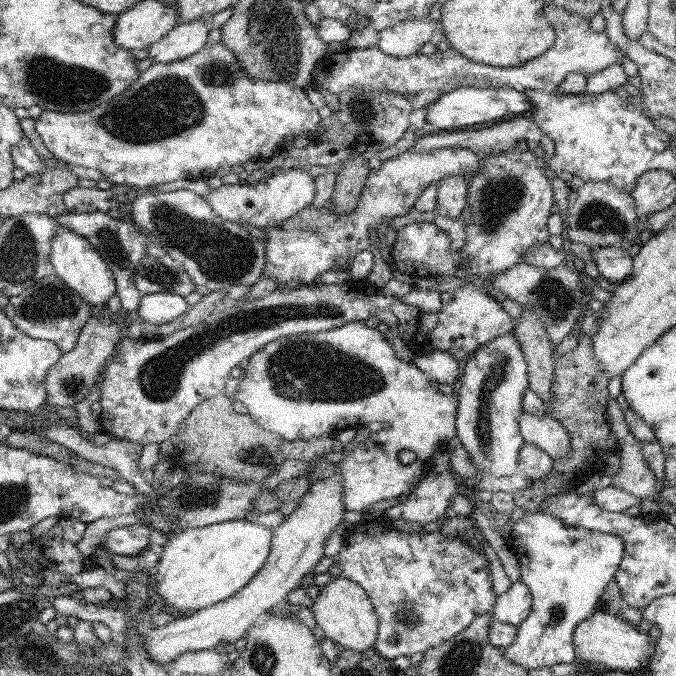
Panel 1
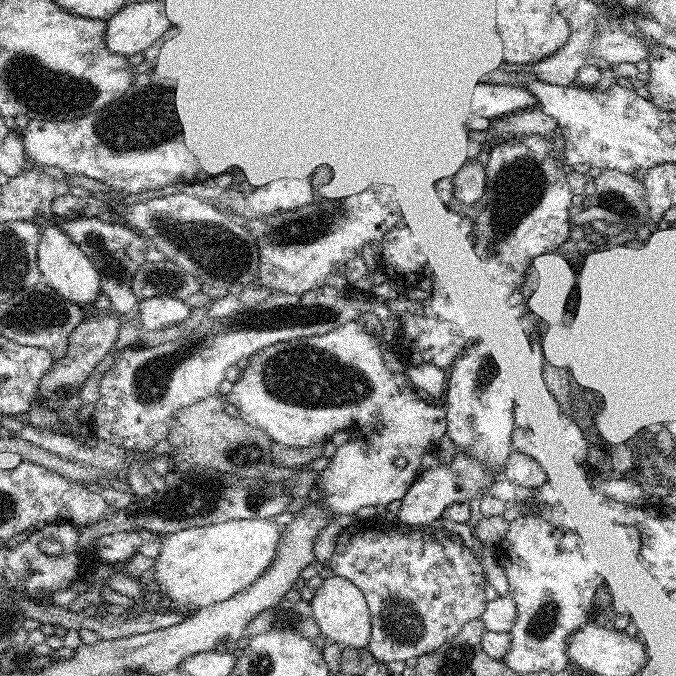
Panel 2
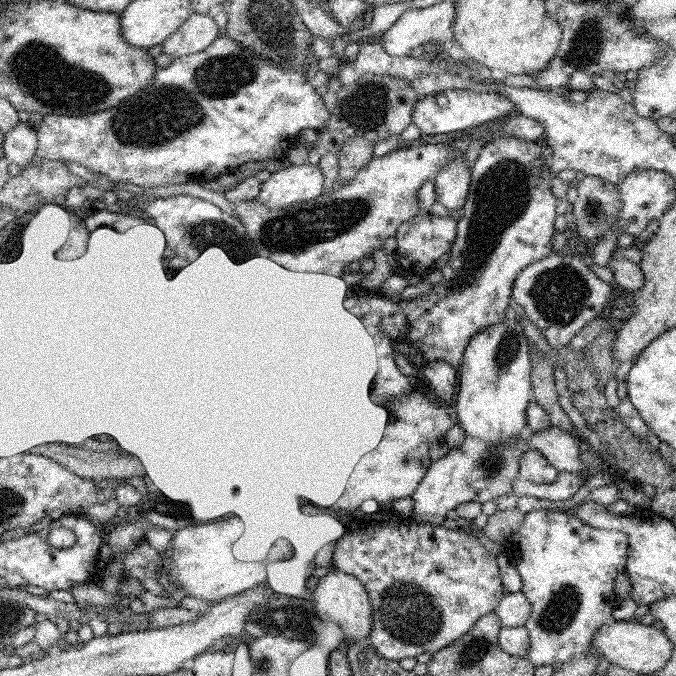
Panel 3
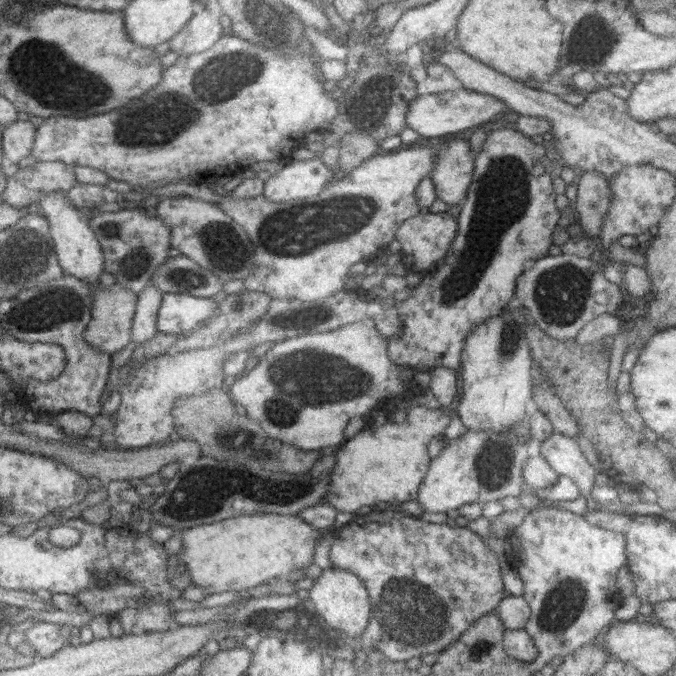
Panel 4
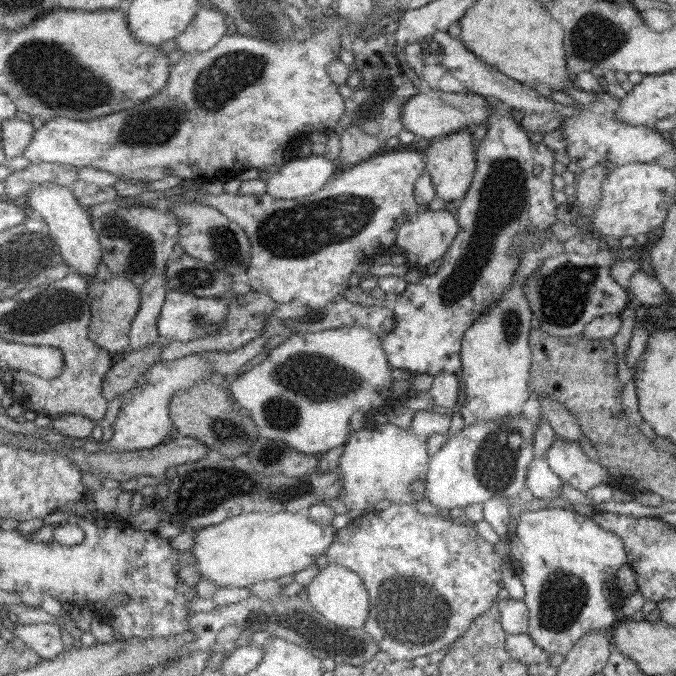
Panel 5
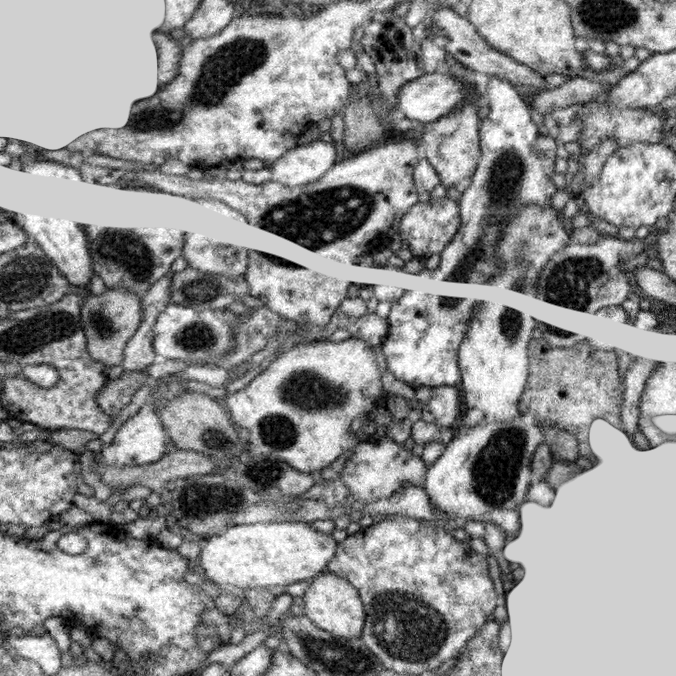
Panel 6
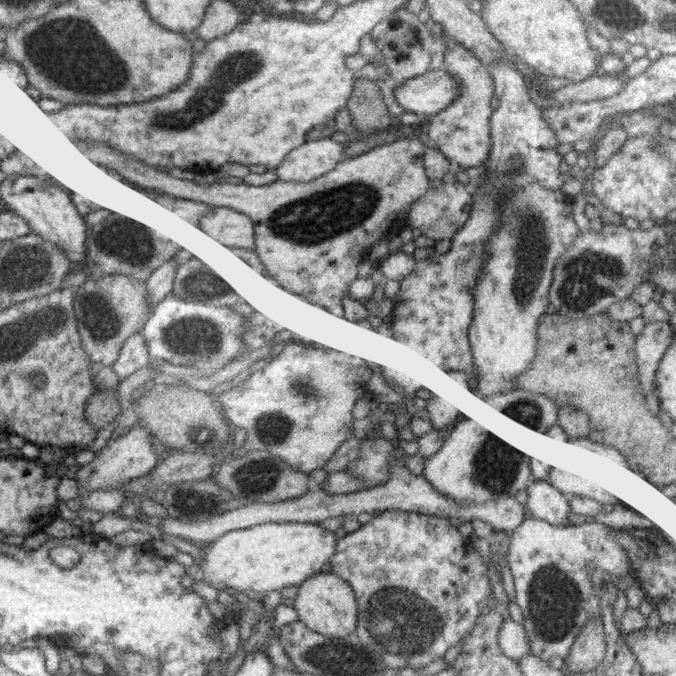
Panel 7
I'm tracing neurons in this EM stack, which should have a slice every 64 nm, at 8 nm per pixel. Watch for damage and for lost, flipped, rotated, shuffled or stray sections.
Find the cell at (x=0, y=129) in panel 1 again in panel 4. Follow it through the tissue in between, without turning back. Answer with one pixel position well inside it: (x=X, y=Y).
(x=0, y=108)

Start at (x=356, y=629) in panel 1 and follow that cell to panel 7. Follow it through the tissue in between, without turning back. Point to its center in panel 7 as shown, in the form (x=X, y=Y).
(x=327, y=604)

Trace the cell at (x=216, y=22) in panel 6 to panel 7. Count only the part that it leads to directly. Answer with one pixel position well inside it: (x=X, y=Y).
(x=223, y=18)

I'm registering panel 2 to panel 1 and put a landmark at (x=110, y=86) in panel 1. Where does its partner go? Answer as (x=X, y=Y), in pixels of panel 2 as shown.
(x=98, y=92)

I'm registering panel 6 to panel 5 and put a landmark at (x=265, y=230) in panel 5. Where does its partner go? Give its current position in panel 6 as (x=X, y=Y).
(x=267, y=221)

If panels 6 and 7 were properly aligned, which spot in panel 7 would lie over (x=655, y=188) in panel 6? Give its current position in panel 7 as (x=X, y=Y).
(x=663, y=182)

